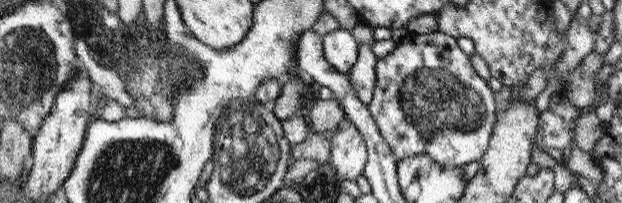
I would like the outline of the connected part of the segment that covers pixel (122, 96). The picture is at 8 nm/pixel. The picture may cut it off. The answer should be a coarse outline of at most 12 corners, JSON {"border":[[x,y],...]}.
{"border":[[85,36],[77,38],[81,64],[98,92],[125,108],[134,97],[114,69],[99,66],[89,55]]}

